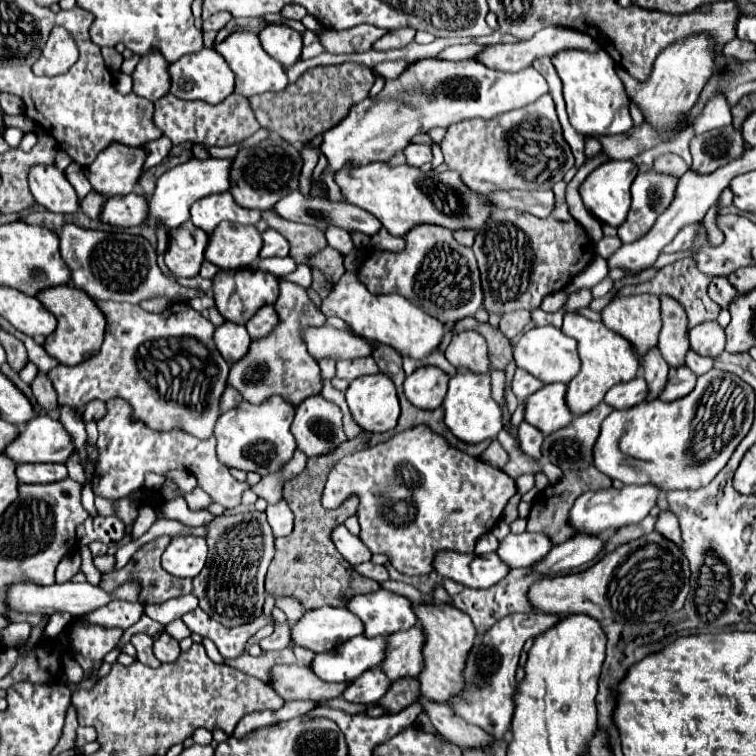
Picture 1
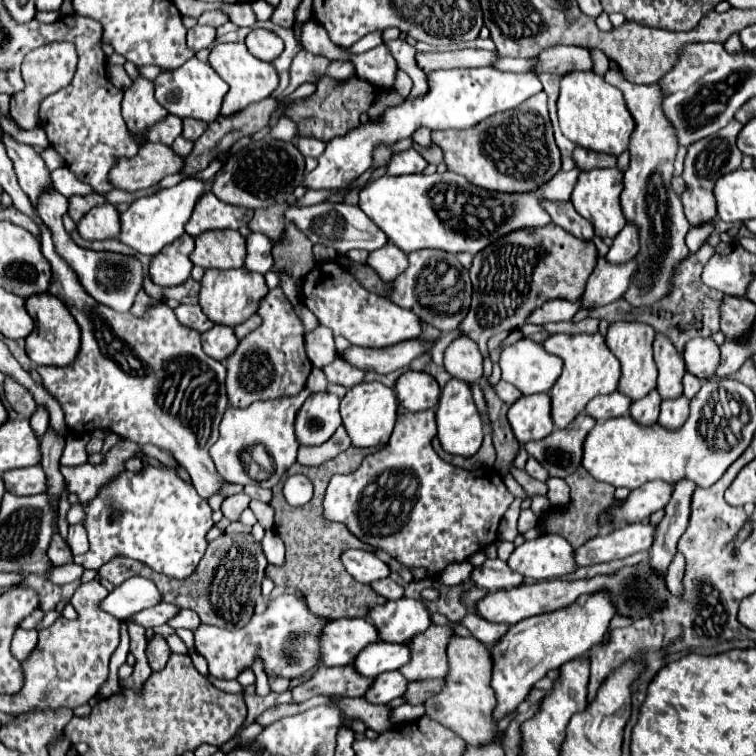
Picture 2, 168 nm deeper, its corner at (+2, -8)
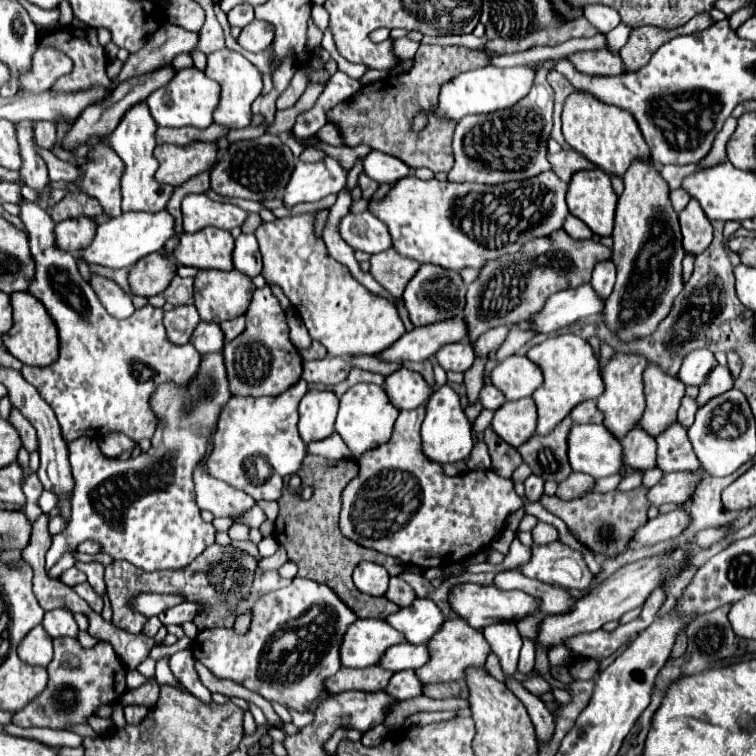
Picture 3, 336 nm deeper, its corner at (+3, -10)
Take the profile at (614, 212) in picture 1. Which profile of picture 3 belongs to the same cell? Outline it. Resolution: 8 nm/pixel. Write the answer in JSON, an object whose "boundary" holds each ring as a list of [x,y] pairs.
{"boundary":[[[602,169],[580,171],[568,183],[566,203],[570,213],[584,221],[592,233],[600,237],[612,235],[616,199],[618,195],[612,189],[610,177]]]}

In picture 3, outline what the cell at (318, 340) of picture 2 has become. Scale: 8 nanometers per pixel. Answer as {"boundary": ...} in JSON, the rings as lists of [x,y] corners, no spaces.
{"boundary":[[[292,317],[292,319],[288,321],[288,325],[290,325],[290,339],[292,339],[292,343],[294,343],[300,351],[310,349],[312,339],[310,339],[304,323],[302,323],[298,317]]]}

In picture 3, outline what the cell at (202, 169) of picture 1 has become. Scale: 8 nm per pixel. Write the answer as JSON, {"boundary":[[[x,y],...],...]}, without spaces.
{"boundary":[[[128,211],[122,213],[120,217],[110,219],[108,223],[98,225],[96,237],[88,249],[82,251],[82,257],[86,263],[98,263],[106,267],[132,267],[138,259],[160,251],[168,239],[176,235],[176,219],[166,211],[156,211],[156,213],[146,213],[146,211]]]}

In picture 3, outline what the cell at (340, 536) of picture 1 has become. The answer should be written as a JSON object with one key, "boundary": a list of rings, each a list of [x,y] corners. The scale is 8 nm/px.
{"boundary":[[[362,561],[354,569],[354,585],[368,595],[384,595],[388,587],[388,571],[372,561]]]}

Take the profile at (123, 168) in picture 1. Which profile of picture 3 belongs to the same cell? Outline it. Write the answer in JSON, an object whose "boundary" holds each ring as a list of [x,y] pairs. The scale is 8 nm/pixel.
{"boundary":[[[194,141],[190,145],[158,145],[154,157],[160,163],[156,171],[156,181],[178,187],[190,177],[206,171],[216,161],[216,143]]]}

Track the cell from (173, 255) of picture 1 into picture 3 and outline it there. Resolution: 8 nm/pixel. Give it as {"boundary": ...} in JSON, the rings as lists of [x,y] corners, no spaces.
{"boundary":[[[156,251],[152,255],[142,257],[130,269],[130,289],[134,295],[150,297],[162,293],[170,281],[176,277],[178,263],[166,251]]]}

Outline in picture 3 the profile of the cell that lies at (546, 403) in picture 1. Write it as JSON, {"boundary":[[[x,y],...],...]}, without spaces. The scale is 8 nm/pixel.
{"boundary":[[[532,397],[520,401],[506,401],[492,419],[494,431],[512,447],[526,443],[532,435],[536,435],[536,403]]]}

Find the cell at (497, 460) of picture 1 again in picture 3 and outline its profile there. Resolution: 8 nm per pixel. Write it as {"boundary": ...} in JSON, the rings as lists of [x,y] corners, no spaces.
{"boundary":[[[638,487],[628,493],[620,491],[608,491],[608,493],[590,493],[584,495],[582,499],[572,499],[572,501],[562,501],[556,495],[546,495],[542,493],[540,503],[554,515],[558,515],[568,529],[594,553],[602,553],[606,557],[610,555],[620,555],[628,549],[628,543],[638,527],[642,527],[648,517],[648,507],[646,503],[646,489]]]}

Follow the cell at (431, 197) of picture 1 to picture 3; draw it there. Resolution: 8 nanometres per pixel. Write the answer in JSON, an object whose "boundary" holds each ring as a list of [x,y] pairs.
{"boundary":[[[544,171],[534,179],[526,179],[522,183],[502,183],[502,185],[480,185],[480,183],[452,183],[452,181],[422,181],[414,175],[408,175],[396,181],[384,199],[368,201],[368,211],[382,219],[390,231],[394,249],[410,257],[418,263],[434,263],[446,269],[460,271],[464,267],[480,269],[486,259],[496,259],[500,255],[508,255],[518,251],[526,241],[534,237],[550,235],[550,231],[560,229],[566,215],[566,191],[568,183],[564,183],[554,171]]]}

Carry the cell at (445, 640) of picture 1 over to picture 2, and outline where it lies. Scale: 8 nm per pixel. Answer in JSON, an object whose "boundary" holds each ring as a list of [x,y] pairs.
{"boundary":[[[453,637],[447,647],[447,657],[447,685],[439,695],[425,701],[427,715],[453,729],[465,743],[473,747],[489,745],[495,737],[499,737],[497,721],[495,717],[491,717],[495,709],[495,691],[491,689],[491,653],[481,641],[473,637]]]}

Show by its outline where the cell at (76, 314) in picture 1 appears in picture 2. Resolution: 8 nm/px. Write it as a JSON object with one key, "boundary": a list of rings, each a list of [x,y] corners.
{"boundary":[[[41,293],[35,297],[29,297],[25,301],[25,309],[31,315],[35,327],[33,333],[25,339],[25,353],[35,365],[55,365],[65,367],[75,361],[79,351],[79,325],[75,323],[73,315],[67,311],[63,301],[53,297],[51,293]]]}

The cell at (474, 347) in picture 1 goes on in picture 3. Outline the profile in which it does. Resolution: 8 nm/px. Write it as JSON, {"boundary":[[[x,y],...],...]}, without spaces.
{"boundary":[[[468,341],[450,343],[442,351],[438,351],[436,359],[444,367],[444,371],[466,373],[474,363],[474,349],[472,349],[472,345]]]}

